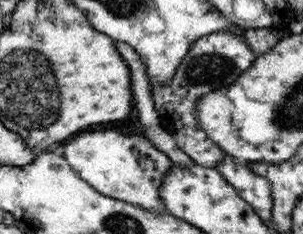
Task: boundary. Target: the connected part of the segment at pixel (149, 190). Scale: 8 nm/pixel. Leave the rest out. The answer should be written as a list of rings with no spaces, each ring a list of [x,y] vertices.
[[[96,128],[94,132],[80,132],[78,136],[64,140],[61,146],[61,158],[96,192],[154,213],[166,212],[158,196],[158,186],[172,164],[169,158],[156,150],[146,138],[119,133],[113,129]]]

